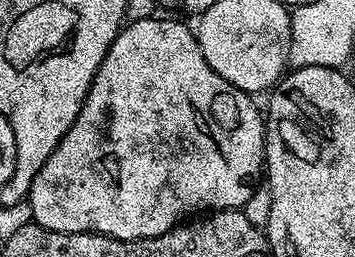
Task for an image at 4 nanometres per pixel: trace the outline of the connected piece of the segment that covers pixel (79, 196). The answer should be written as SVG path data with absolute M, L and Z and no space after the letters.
M132 20L119 31L112 46L104 54L104 62L100 62L96 70L76 122L72 122L68 134L64 134L48 162L40 166L32 182L28 201L34 216L33 223L41 228L57 232L98 232L101 236L111 236L117 240L147 240L153 236L163 236L195 214L206 214L211 210L245 209L248 198L252 198L260 186L266 162L266 125L260 108L258 112L257 106L250 101L253 100L251 93L232 86L232 82L220 78L220 74L216 74L216 70L206 64L197 35L191 29L189 32L180 21Z

